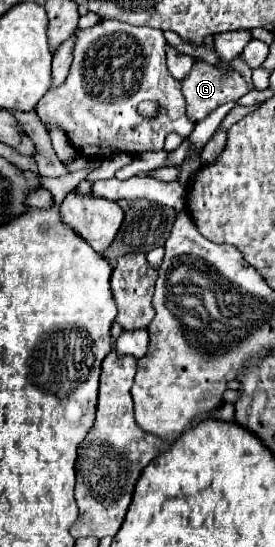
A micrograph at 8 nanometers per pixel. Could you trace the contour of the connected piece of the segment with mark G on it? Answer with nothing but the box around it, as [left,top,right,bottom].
[181,62,249,122]

